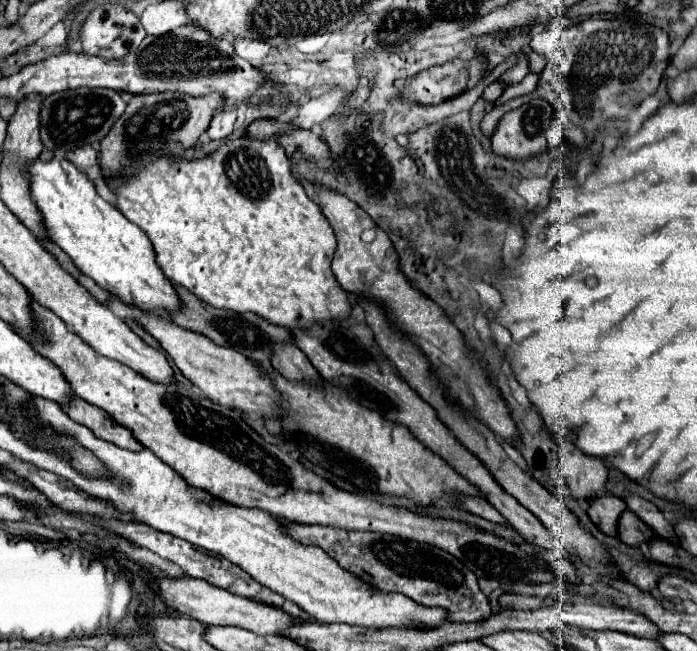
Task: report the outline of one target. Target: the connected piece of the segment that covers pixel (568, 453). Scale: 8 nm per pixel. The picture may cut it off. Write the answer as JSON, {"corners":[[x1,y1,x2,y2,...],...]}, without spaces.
{"corners":[[571,432,565,442,559,444,559,456,563,464,563,476,571,488,571,494,585,502,587,498,605,490,609,464,603,458,587,456,575,446,577,434]]}

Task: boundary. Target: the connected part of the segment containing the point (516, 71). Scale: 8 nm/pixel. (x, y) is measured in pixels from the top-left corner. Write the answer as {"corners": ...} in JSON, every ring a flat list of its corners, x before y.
{"corners":[[525,56,525,58,521,58,519,64,515,64,513,68,509,68,509,70,499,78,499,82,503,82,505,86,513,86,513,84,519,84,527,74,529,74,529,68,527,68,527,56]]}

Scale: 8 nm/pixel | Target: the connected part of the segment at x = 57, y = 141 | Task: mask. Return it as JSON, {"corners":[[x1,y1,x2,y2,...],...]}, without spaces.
{"corners":[[77,88,45,96,39,112,41,142,47,150,55,154,65,154,83,144,101,142,111,126,123,116,125,108,127,102,121,98,121,94,109,88]]}

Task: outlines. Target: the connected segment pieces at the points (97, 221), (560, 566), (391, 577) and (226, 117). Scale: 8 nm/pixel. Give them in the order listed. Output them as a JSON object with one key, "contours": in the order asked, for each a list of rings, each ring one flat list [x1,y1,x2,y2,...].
{"contours":[[[53,158,49,162,35,160,29,172,31,194,45,218,45,226,49,226,51,240,71,256,75,266,85,276,93,278,101,288,121,302,143,308,143,312,163,312,169,316,181,308,181,300,173,288,173,282,157,264,151,240,115,206,105,202,83,172,79,172,65,158]],[[555,560,555,562,553,562,553,572,555,572,557,576,561,576,563,580,571,582,571,584,577,584,577,582,579,582,579,580,577,580,577,570,575,570,575,566,573,566,569,560]],[[277,518,277,520,287,526,287,532,297,542,323,548,343,568,355,572,367,582,375,582,385,592,401,592,405,596,411,596,419,604,447,608,449,620,455,620,455,622,475,622,491,616,489,600,481,592,475,580,475,574,469,568,465,568,455,556,451,556,441,548,405,540,399,536,389,536,389,534,291,524,283,518]],[[217,112,209,124,207,138,209,140,223,140,233,132,237,112]]]}

